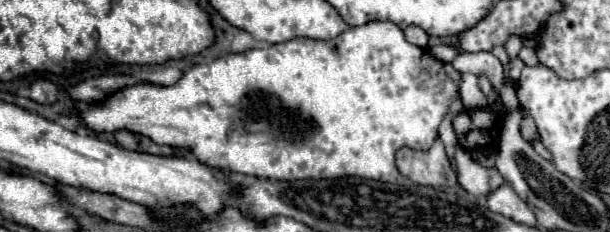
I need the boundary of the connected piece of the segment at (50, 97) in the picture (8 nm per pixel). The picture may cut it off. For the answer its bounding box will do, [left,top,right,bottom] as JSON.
[29,78,55,104]

